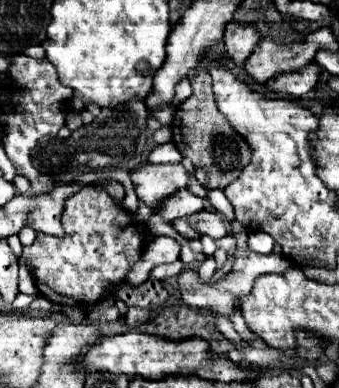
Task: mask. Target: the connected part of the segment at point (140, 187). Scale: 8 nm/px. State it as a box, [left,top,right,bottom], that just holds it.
[130,163,188,209]

